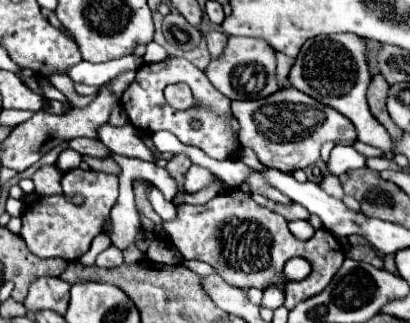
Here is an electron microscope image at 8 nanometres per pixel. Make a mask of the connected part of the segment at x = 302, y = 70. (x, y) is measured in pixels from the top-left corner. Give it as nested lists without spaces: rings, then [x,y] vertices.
[[[351,32],[309,38],[295,58],[295,64],[289,72],[289,82],[293,88],[323,102],[325,106],[335,108],[345,118],[349,118],[357,130],[357,140],[383,150],[383,158],[393,160],[393,140],[389,138],[387,130],[377,122],[377,118],[371,114],[367,104],[367,88],[373,76],[369,72],[365,52],[367,52],[365,38]]]

